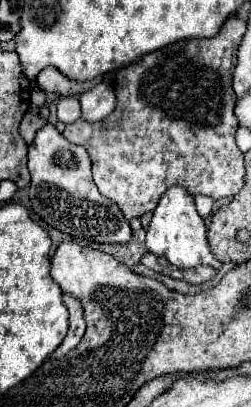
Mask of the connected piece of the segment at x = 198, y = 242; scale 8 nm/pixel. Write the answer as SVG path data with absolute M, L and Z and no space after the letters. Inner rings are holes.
M170 187L158 201L154 209L154 217L148 227L146 247L150 253L158 257L166 257L174 267L196 267L196 265L210 265L220 269L222 263L212 255L208 237L206 237L206 223L198 215L194 197L184 187Z

